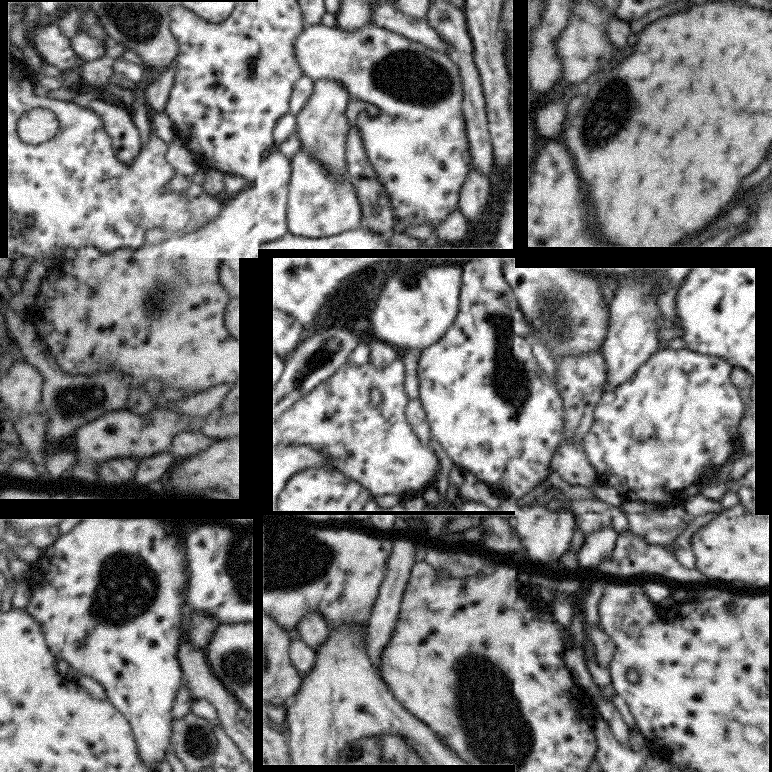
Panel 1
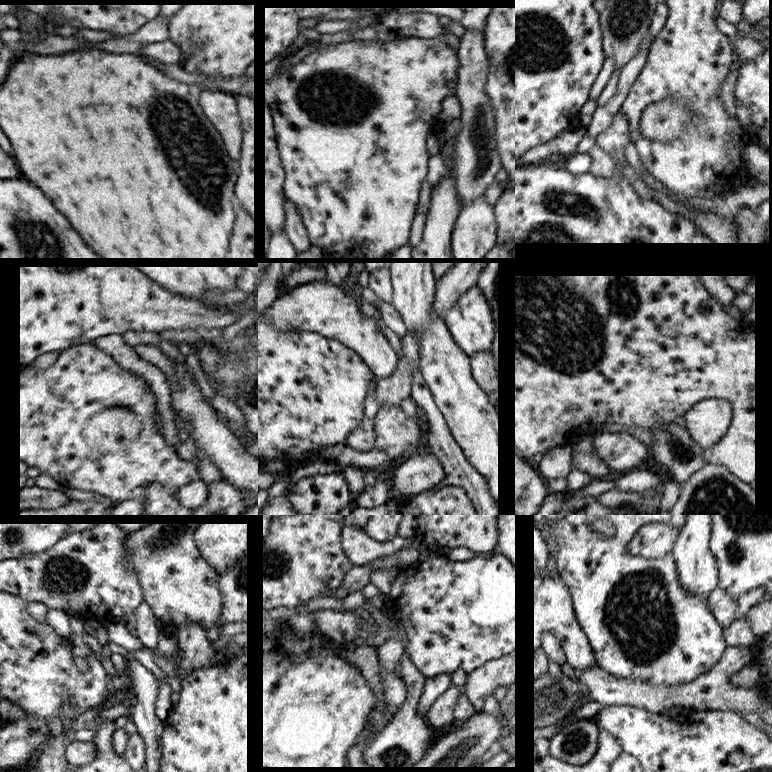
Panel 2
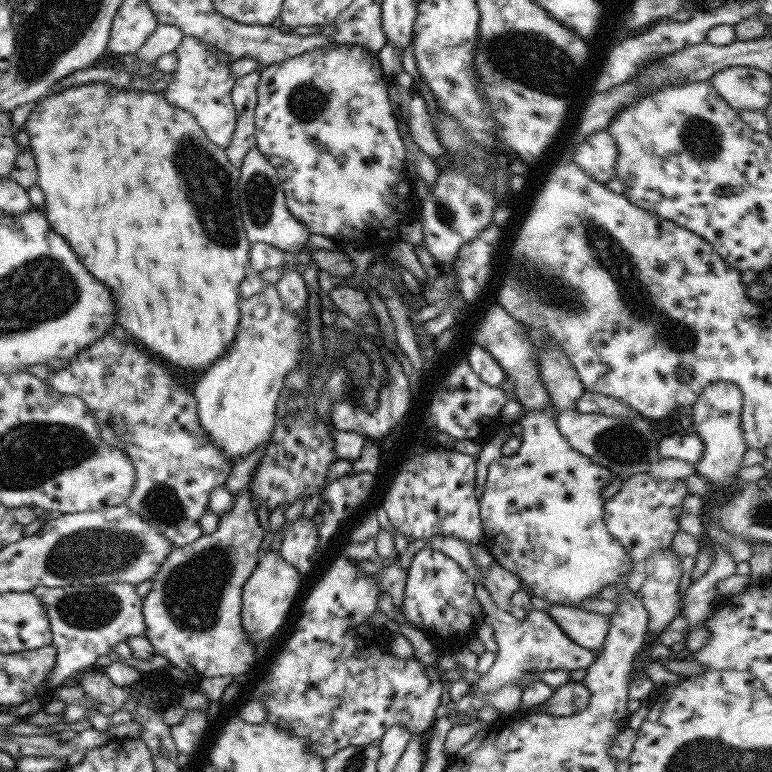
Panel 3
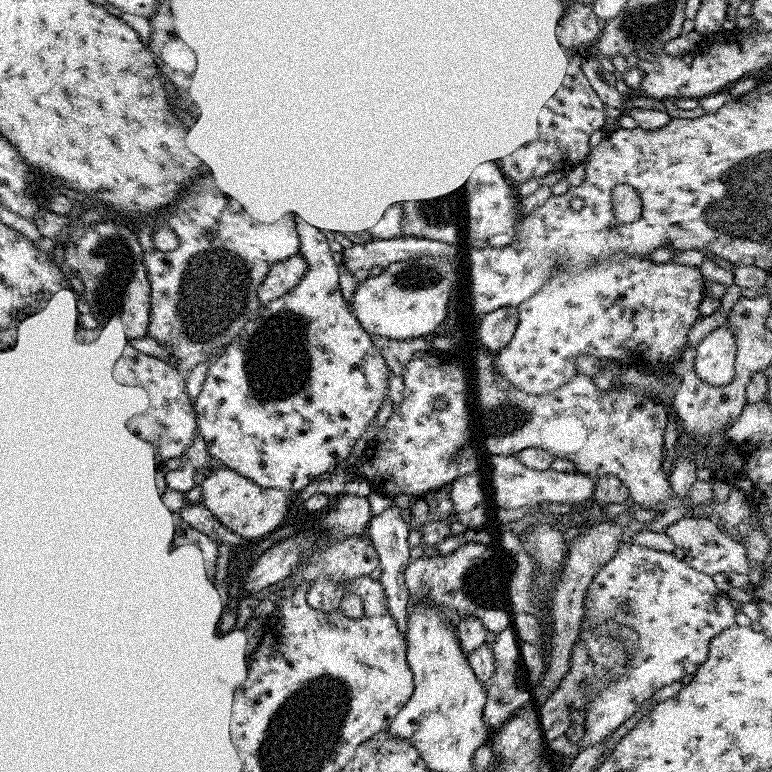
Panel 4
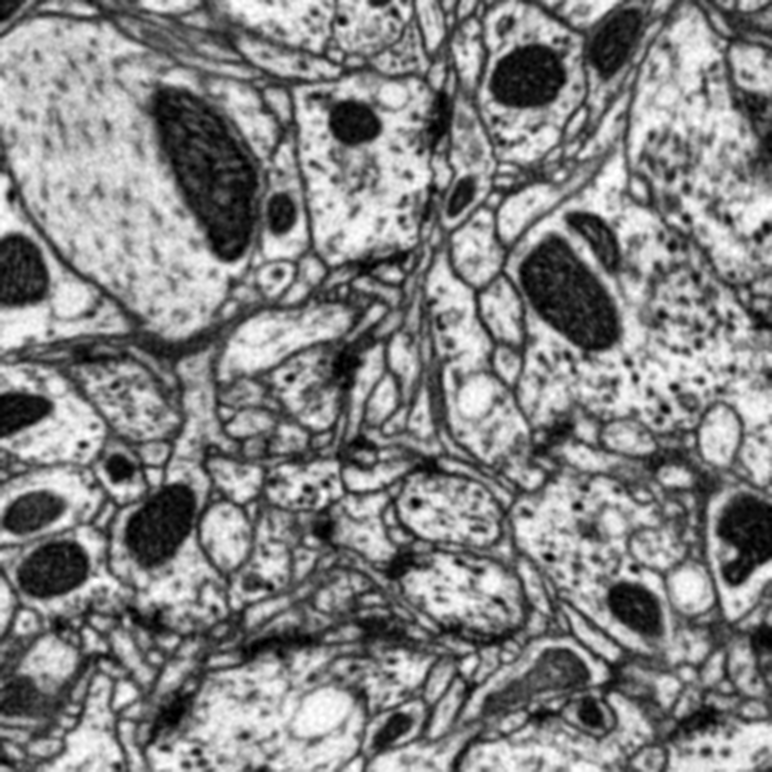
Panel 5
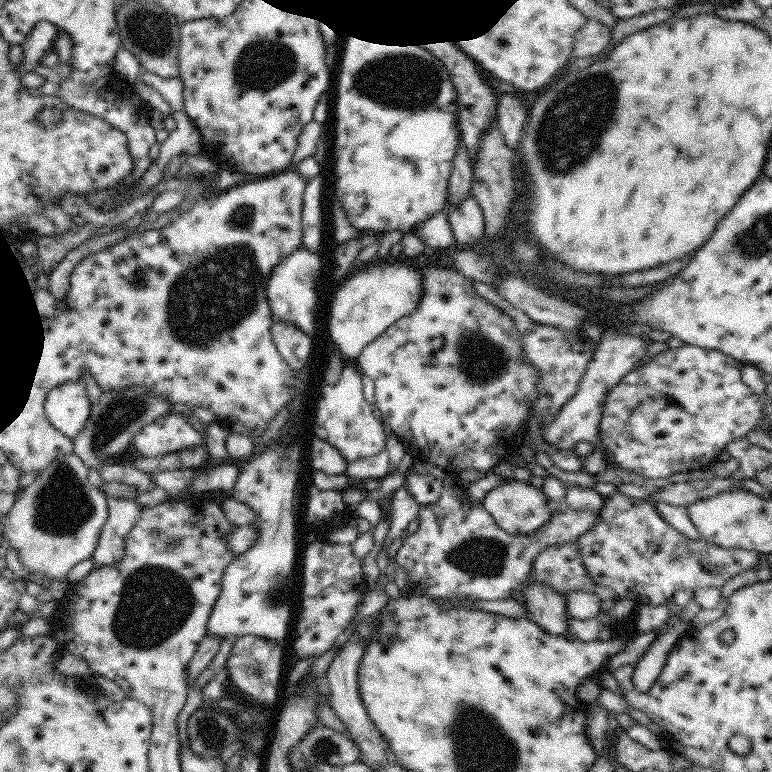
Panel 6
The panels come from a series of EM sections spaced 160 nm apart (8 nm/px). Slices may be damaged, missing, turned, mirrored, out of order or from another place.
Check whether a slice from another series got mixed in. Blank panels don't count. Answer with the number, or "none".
none

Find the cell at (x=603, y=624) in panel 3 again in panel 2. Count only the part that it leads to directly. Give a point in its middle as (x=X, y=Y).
(x=461, y=614)

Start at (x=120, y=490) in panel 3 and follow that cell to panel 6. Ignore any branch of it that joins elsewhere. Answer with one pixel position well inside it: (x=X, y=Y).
(x=703, y=380)

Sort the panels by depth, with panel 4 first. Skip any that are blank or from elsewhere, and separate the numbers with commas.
4, 1, 6, 2, 5, 3

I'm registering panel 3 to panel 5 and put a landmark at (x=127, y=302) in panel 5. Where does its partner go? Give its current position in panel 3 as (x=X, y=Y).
(x=146, y=296)

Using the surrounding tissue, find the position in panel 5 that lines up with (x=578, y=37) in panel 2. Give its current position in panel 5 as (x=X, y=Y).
(x=571, y=59)

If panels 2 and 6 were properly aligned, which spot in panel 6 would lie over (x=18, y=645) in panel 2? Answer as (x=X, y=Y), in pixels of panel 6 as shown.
(x=748, y=651)

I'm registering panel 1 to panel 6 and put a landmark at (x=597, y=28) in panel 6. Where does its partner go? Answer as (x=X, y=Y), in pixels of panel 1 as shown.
(x=614, y=30)

